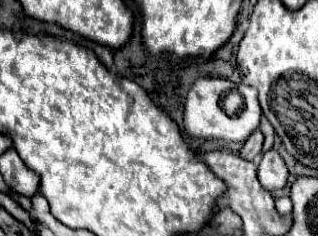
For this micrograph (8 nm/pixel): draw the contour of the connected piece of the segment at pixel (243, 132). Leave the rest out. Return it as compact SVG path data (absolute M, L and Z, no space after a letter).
M200 77L192 83L188 97L186 97L186 107L184 107L184 125L188 135L192 137L204 137L204 139L224 139L224 141L246 141L252 131L260 127L260 115L262 109L258 99L258 91L243 83L238 85L238 90L244 98L244 111L239 114L228 115L224 111L222 99L236 89L236 85L228 79L216 79L216 77Z

